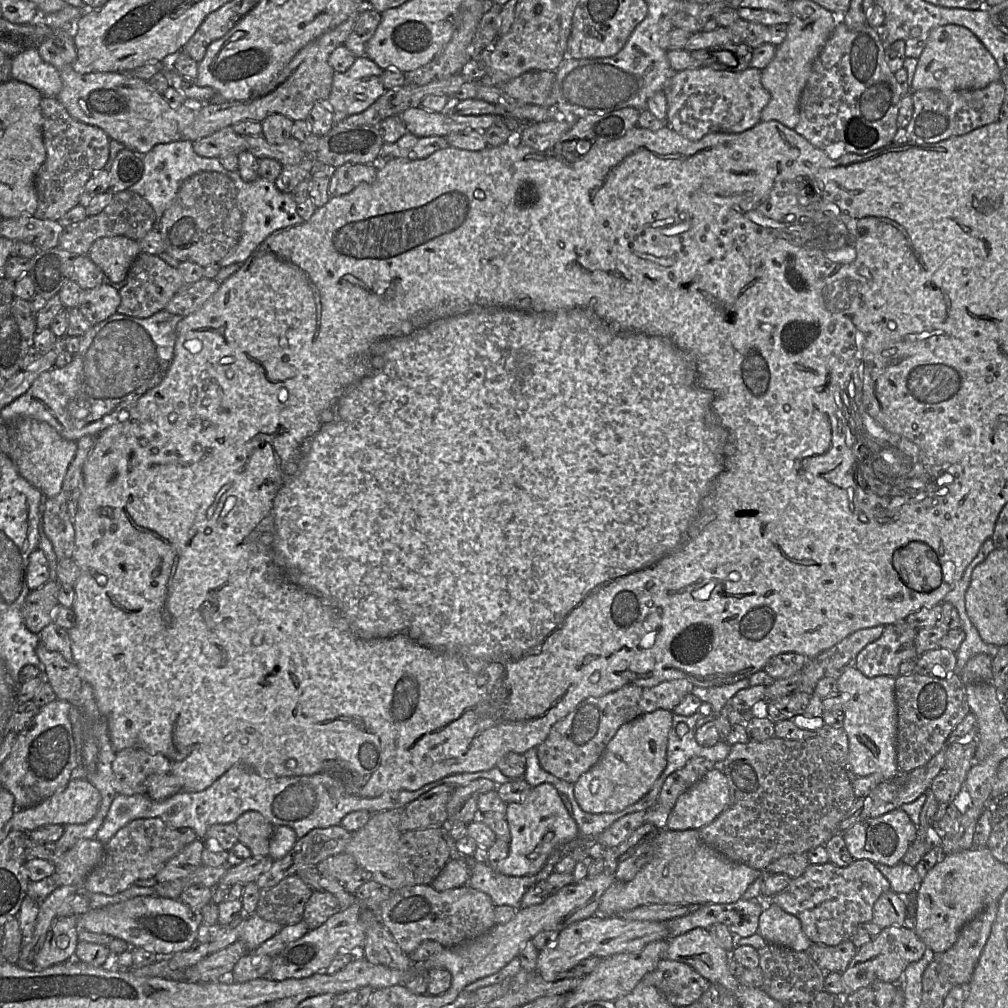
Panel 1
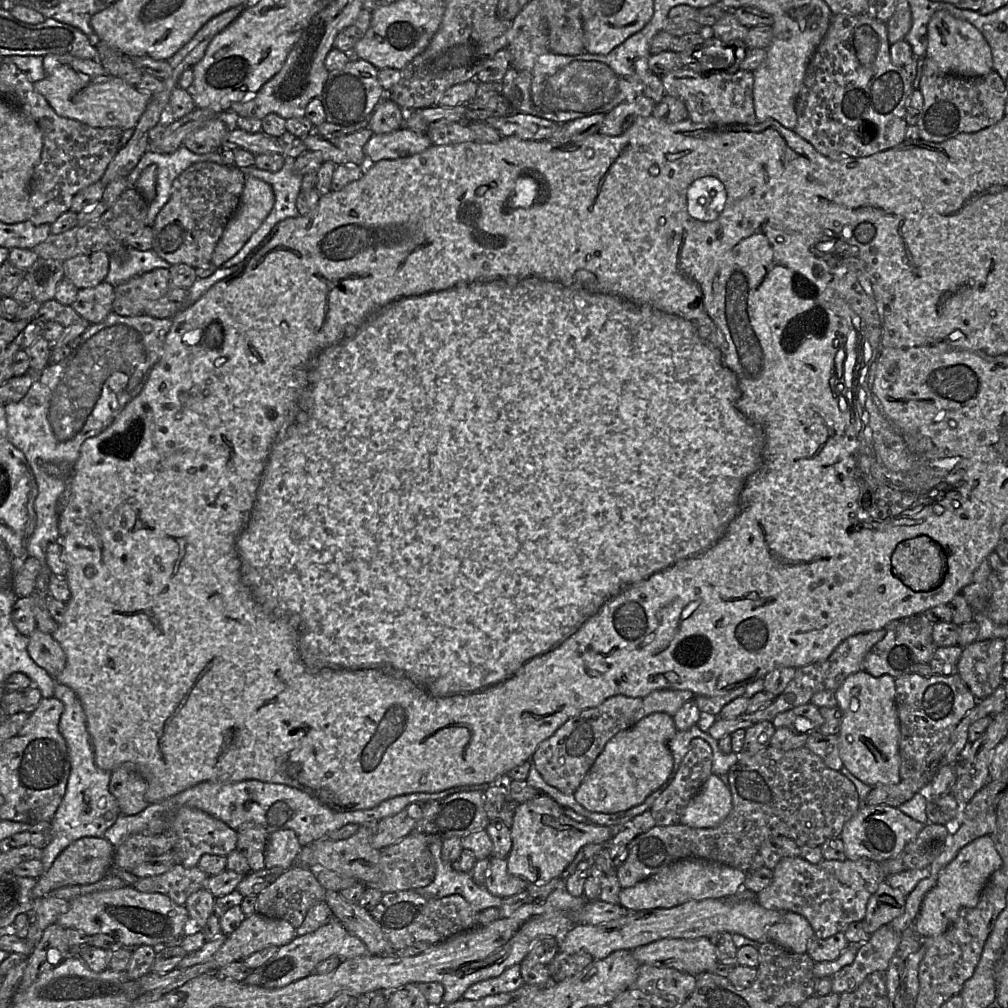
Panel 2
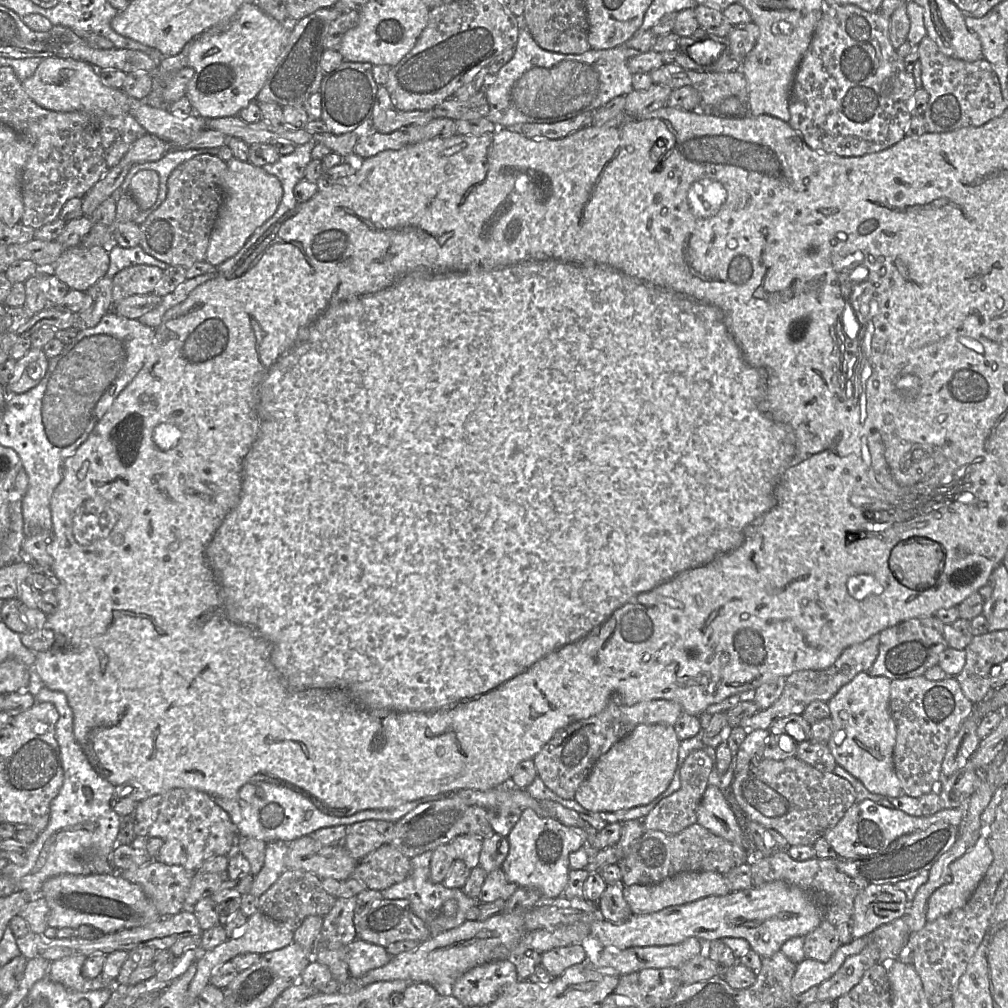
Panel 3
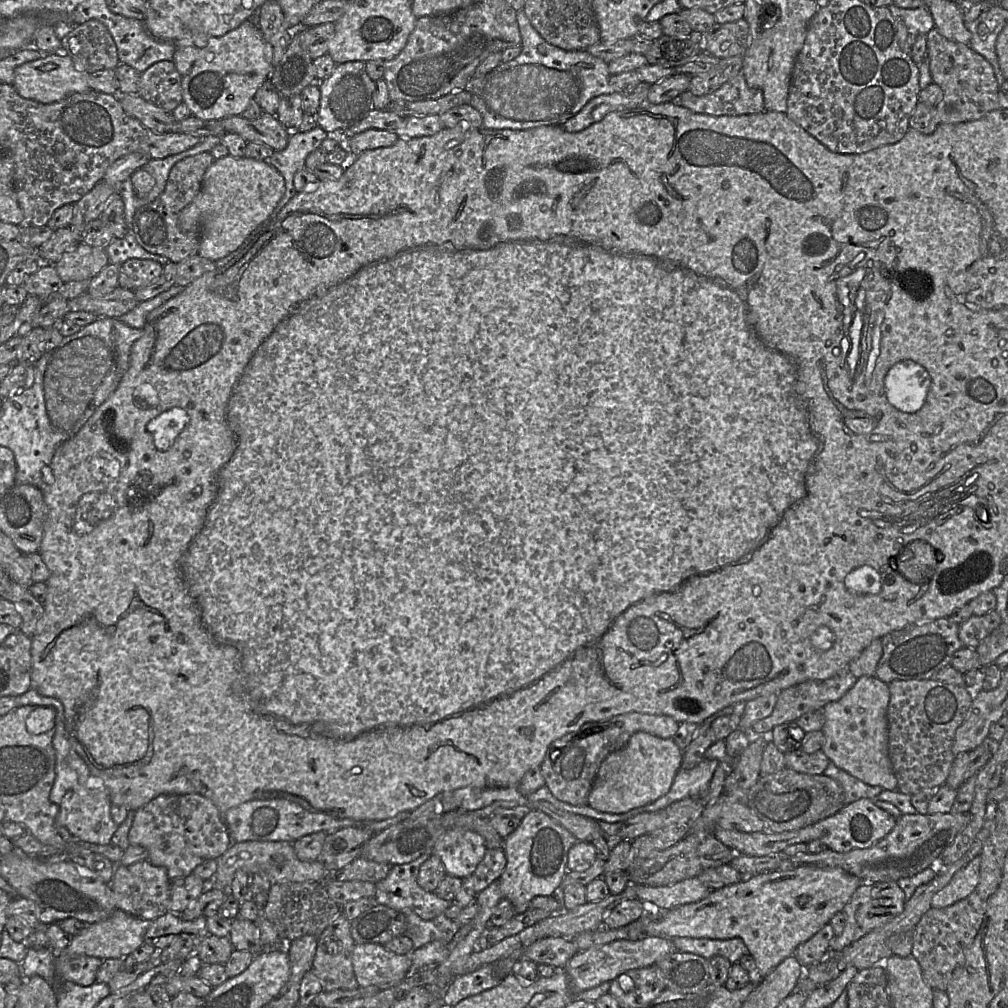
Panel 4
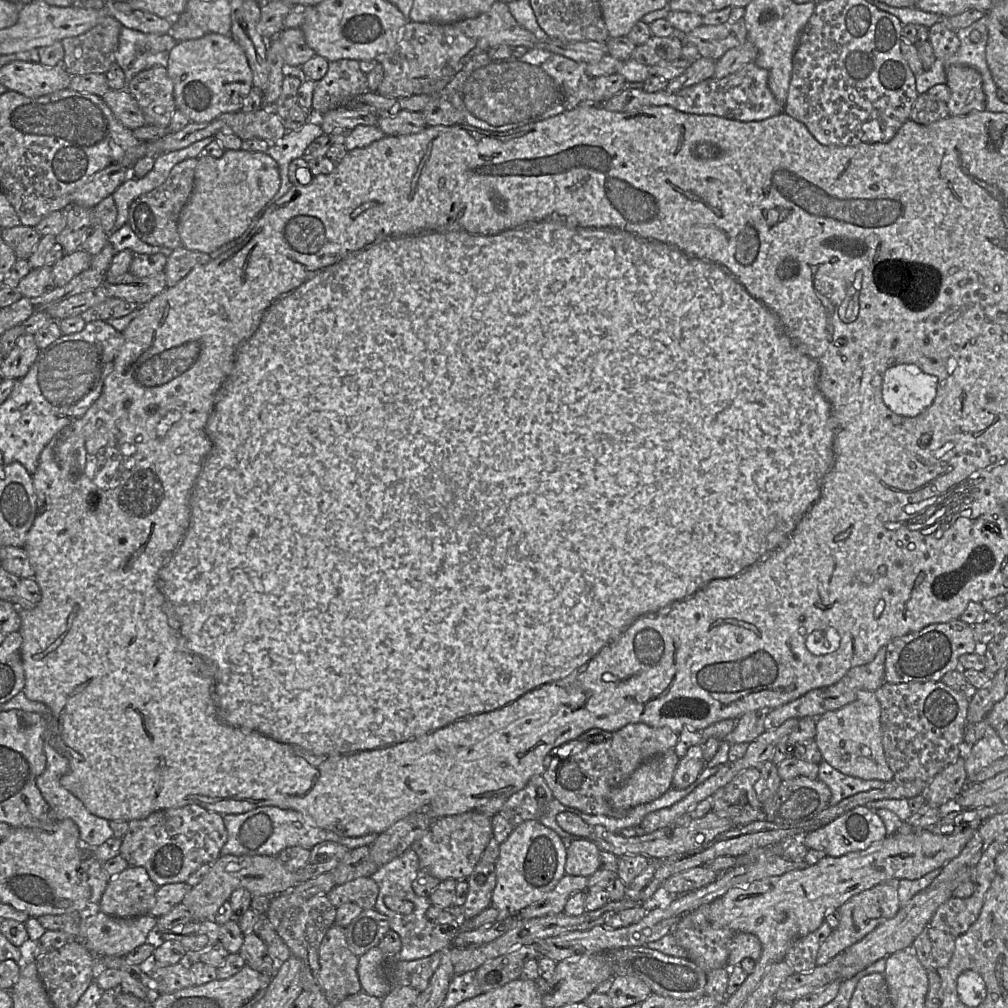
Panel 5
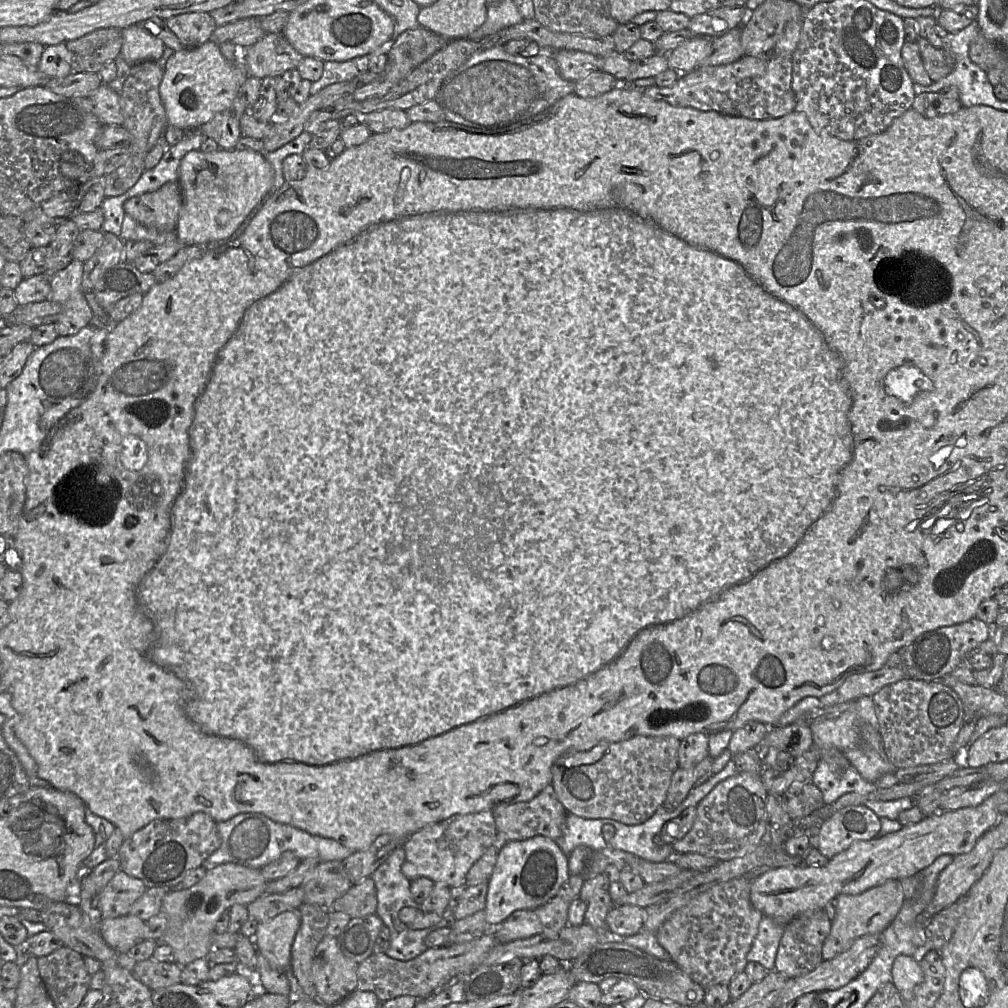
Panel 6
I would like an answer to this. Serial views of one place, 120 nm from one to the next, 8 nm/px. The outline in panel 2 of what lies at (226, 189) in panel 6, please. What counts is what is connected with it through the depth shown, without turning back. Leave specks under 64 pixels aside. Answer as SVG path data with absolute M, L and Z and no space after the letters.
M253 176L245 178L240 206L214 249L211 259L214 266L219 268L245 245L269 215L274 202L270 184Z

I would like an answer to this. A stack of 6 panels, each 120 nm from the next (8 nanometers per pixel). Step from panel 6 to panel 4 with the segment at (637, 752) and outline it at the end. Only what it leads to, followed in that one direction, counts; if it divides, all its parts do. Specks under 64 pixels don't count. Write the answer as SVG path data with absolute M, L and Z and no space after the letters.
M629 712L603 722L588 722L579 729L554 741L547 749L540 765L545 785L560 801L575 806L587 805L588 795L604 759L612 752L622 749L636 732L647 732L654 736L673 738L679 723L667 715Z

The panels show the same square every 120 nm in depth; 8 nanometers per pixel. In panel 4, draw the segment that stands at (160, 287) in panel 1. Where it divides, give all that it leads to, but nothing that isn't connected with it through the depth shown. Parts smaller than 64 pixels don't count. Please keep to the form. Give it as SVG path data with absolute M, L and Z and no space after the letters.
M132 258L125 261L118 277L118 286L134 291L147 286L157 279L163 271L163 266L157 261Z

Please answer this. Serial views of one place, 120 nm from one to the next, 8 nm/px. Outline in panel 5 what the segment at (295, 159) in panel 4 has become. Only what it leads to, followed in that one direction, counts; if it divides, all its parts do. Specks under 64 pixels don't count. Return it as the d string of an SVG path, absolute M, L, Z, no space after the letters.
M307 122L296 131L287 131L286 134L275 143L271 143L266 153L278 164L281 184L273 202L283 197L292 187L288 176L288 167L291 161L303 158L306 148L319 136L323 135L319 124Z

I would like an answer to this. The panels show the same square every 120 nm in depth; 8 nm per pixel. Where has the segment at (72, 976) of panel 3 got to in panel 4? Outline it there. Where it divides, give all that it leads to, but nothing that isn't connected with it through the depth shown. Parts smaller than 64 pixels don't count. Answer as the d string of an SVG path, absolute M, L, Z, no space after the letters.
M115 909L109 918L87 924L79 934L73 936L71 943L62 951L67 954L94 956L101 960L123 959L144 943L145 933L150 923L149 920L134 917L122 910Z

